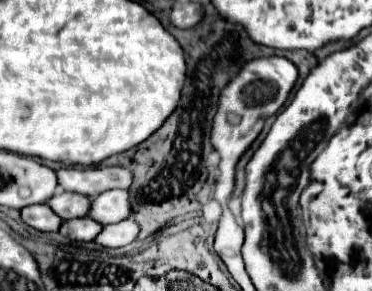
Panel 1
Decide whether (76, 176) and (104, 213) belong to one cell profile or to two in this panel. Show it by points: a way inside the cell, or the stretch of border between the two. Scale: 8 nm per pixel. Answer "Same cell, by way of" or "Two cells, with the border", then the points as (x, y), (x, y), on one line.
Two cells, with the border (92, 198), (97, 197), (97, 195), (100, 195), (105, 191), (110, 191), (111, 189), (129, 190)

